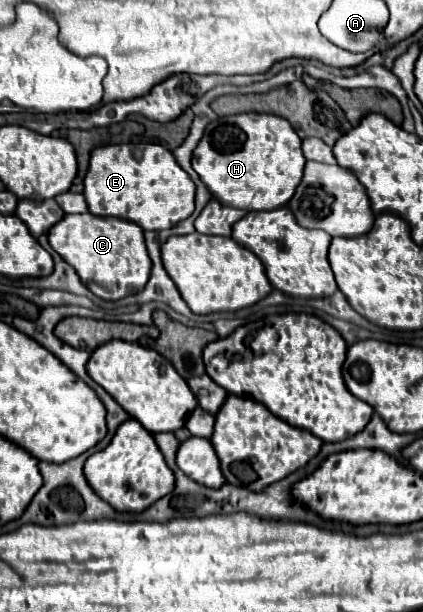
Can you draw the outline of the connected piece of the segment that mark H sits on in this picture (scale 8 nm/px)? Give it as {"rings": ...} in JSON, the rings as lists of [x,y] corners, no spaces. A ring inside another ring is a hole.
{"rings":[[[266,113],[226,115],[204,129],[192,153],[192,167],[222,205],[244,211],[272,211],[292,199],[302,179],[306,159],[300,145],[300,137],[284,117]]]}

